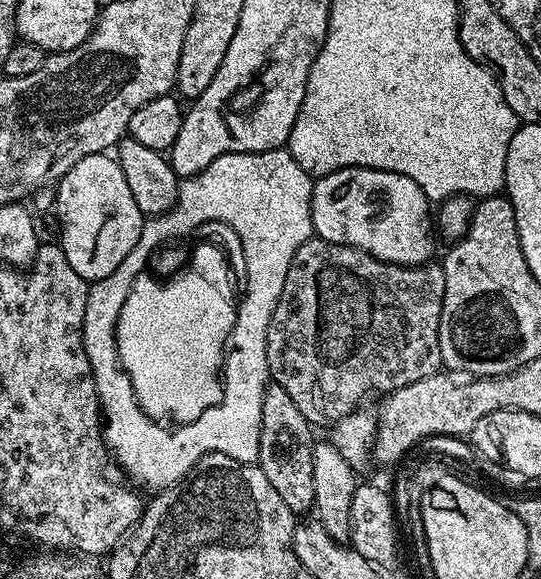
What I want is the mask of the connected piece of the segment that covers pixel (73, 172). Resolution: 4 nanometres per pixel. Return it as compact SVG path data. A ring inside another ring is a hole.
M108 153L82 157L60 176L55 187L56 219L60 222L58 242L62 253L66 253L66 261L83 279L110 277L126 261L126 253L138 245L146 218L126 185L119 161Z

